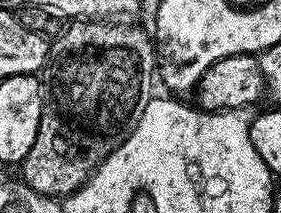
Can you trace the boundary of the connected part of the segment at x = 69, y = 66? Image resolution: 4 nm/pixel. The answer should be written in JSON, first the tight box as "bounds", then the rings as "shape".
{"bounds":[22,19,158,197],"shape":[[[84,19],[83,21],[72,21],[67,24],[68,28],[64,27],[63,30],[56,35],[55,38],[51,40],[50,46],[48,48],[48,61],[46,64],[46,72],[48,71],[48,76],[43,76],[42,83],[46,88],[44,91],[44,108],[42,109],[42,117],[38,121],[38,137],[34,137],[34,145],[30,145],[30,153],[26,153],[26,157],[24,158],[24,162],[22,164],[22,170],[24,170],[24,175],[22,175],[23,182],[28,184],[30,189],[34,189],[38,193],[42,193],[43,195],[50,195],[53,197],[67,197],[75,193],[75,191],[80,188],[84,184],[90,176],[92,176],[93,171],[99,167],[100,162],[104,160],[111,151],[114,150],[118,145],[122,145],[122,141],[126,141],[130,137],[130,133],[134,129],[134,125],[138,125],[138,121],[142,117],[142,113],[146,109],[146,105],[148,104],[148,100],[153,98],[154,91],[152,91],[152,75],[154,79],[154,72],[158,67],[158,51],[154,46],[152,47],[152,43],[148,40],[148,35],[143,31],[140,27],[131,27],[131,22],[128,21],[109,21],[108,19]]]}

